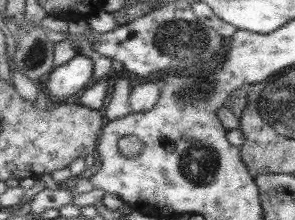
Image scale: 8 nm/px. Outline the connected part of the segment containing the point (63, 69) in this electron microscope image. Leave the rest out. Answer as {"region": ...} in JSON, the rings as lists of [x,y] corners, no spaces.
{"region":[[[76,54],[70,61],[56,66],[49,74],[44,90],[49,94],[50,102],[72,101],[78,91],[91,86],[93,69],[92,59],[83,54]]]}

